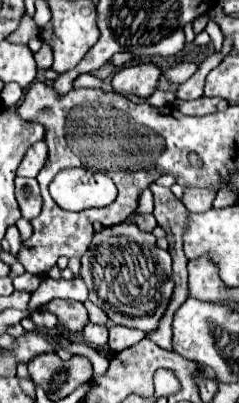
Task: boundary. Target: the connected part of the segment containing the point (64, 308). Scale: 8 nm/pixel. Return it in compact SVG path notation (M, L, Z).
M50 300L42 306L44 310L56 314L58 324L68 332L82 332L82 328L88 324L88 312L84 304L74 300Z

